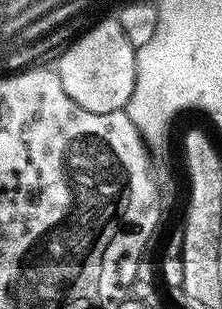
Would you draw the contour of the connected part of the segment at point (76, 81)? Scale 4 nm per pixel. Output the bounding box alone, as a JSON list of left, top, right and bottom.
[54,22,136,113]

